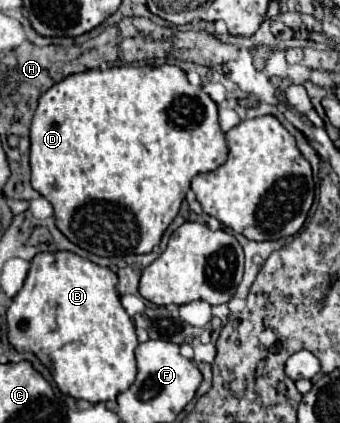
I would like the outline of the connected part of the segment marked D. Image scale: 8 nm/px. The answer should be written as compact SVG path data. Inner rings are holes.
M112 66L106 70L88 70L82 74L72 74L64 78L62 82L54 84L46 94L40 96L38 108L30 127L30 168L31 168L31 185L36 192L40 192L54 208L54 218L58 230L76 246L82 250L88 250L96 256L128 256L128 254L148 254L152 252L168 228L168 224L176 218L182 200L186 198L186 192L190 190L190 182L196 174L202 172L212 172L218 166L226 162L228 156L228 146L224 140L224 132L218 126L218 110L216 102L204 94L200 88L192 86L186 80L186 74L178 66ZM106 204L116 204L120 210L104 210Z

